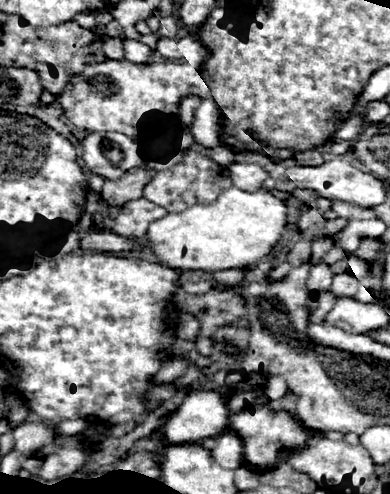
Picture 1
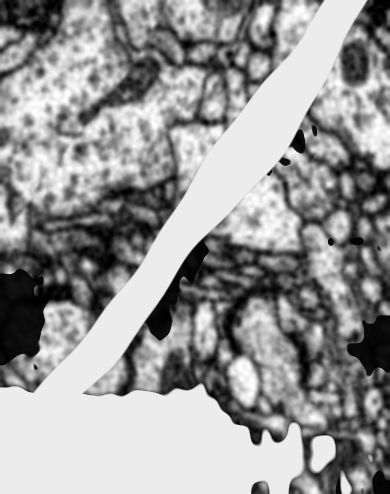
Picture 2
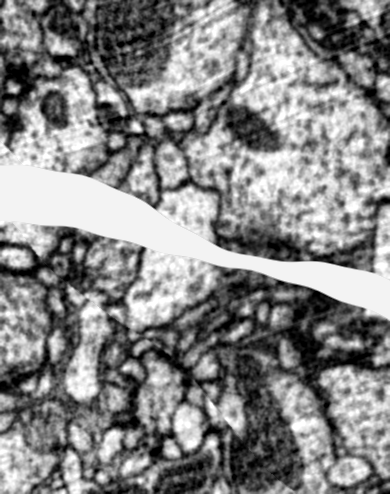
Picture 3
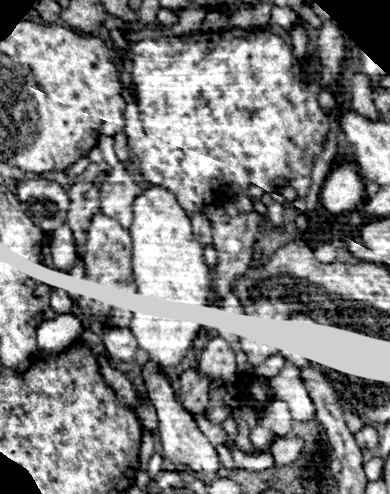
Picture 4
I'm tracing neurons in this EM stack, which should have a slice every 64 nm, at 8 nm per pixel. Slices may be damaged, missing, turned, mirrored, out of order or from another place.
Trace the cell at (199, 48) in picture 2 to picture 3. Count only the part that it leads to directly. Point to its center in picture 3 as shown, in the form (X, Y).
(177, 122)

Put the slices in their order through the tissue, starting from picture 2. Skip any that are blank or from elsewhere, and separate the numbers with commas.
2, 3, 4, 1

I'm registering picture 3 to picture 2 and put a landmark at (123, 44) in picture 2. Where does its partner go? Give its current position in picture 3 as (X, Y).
(244, 61)

